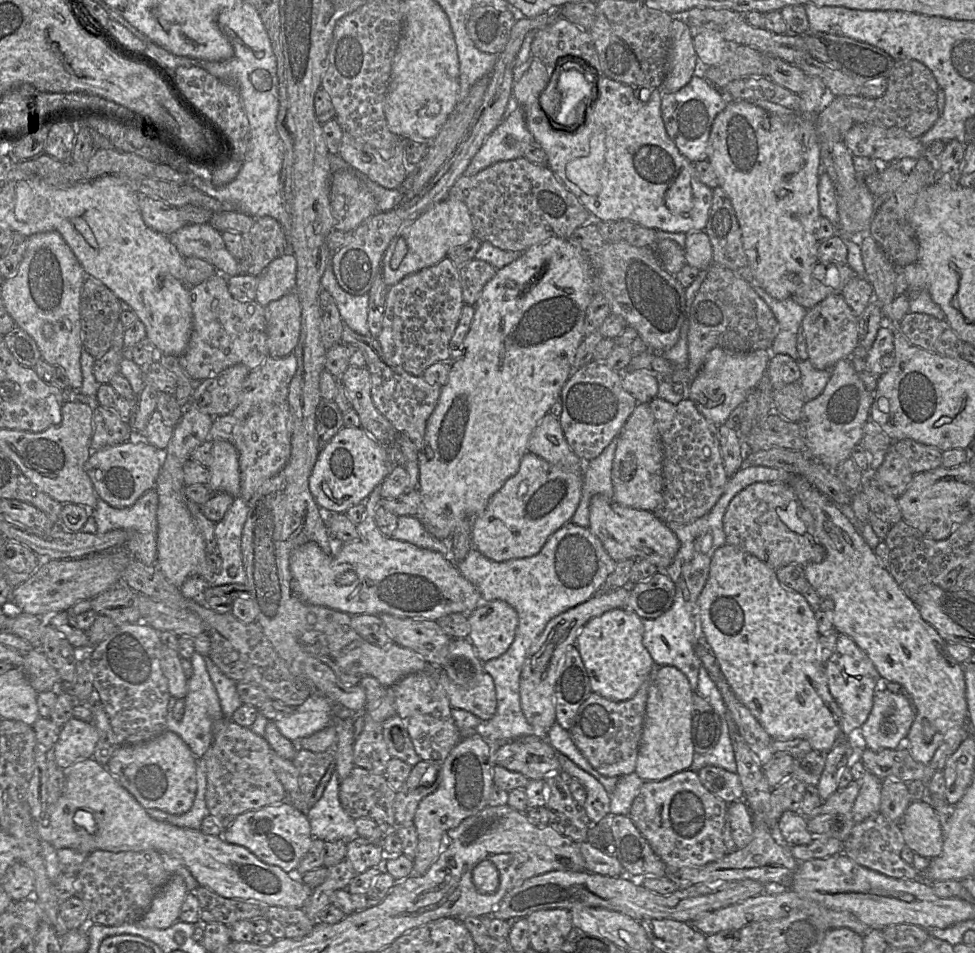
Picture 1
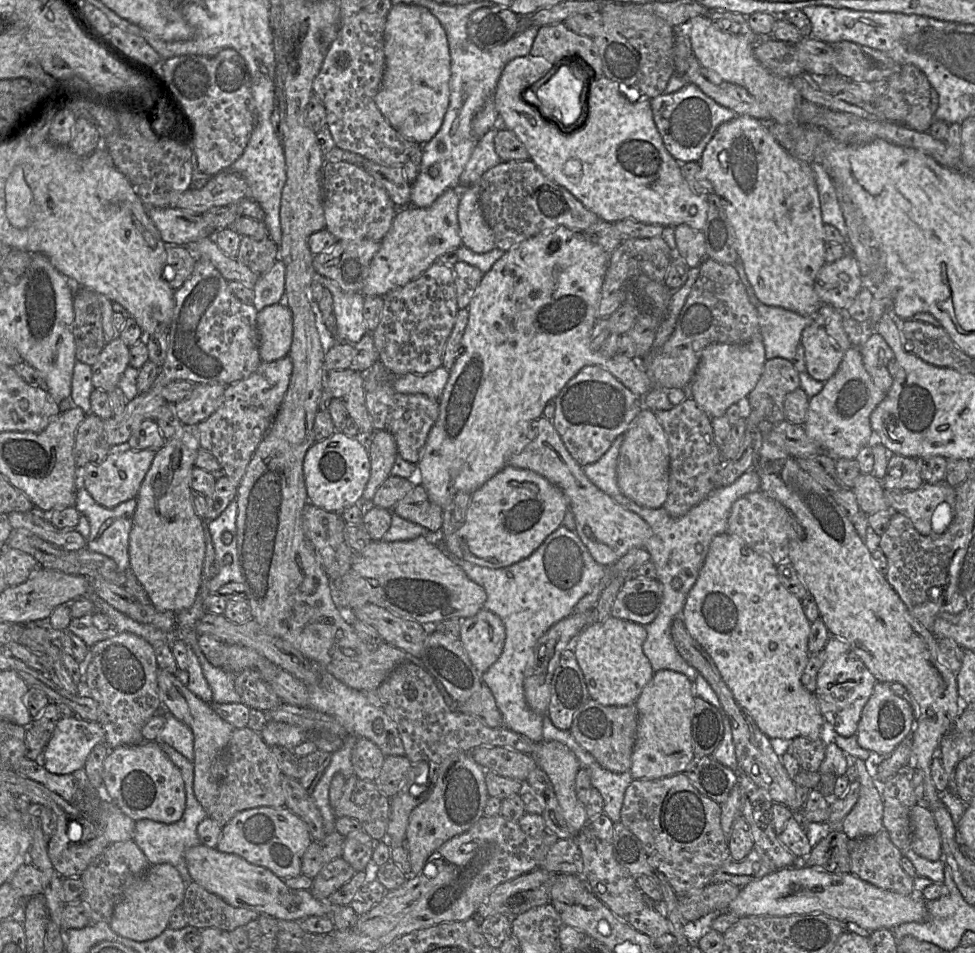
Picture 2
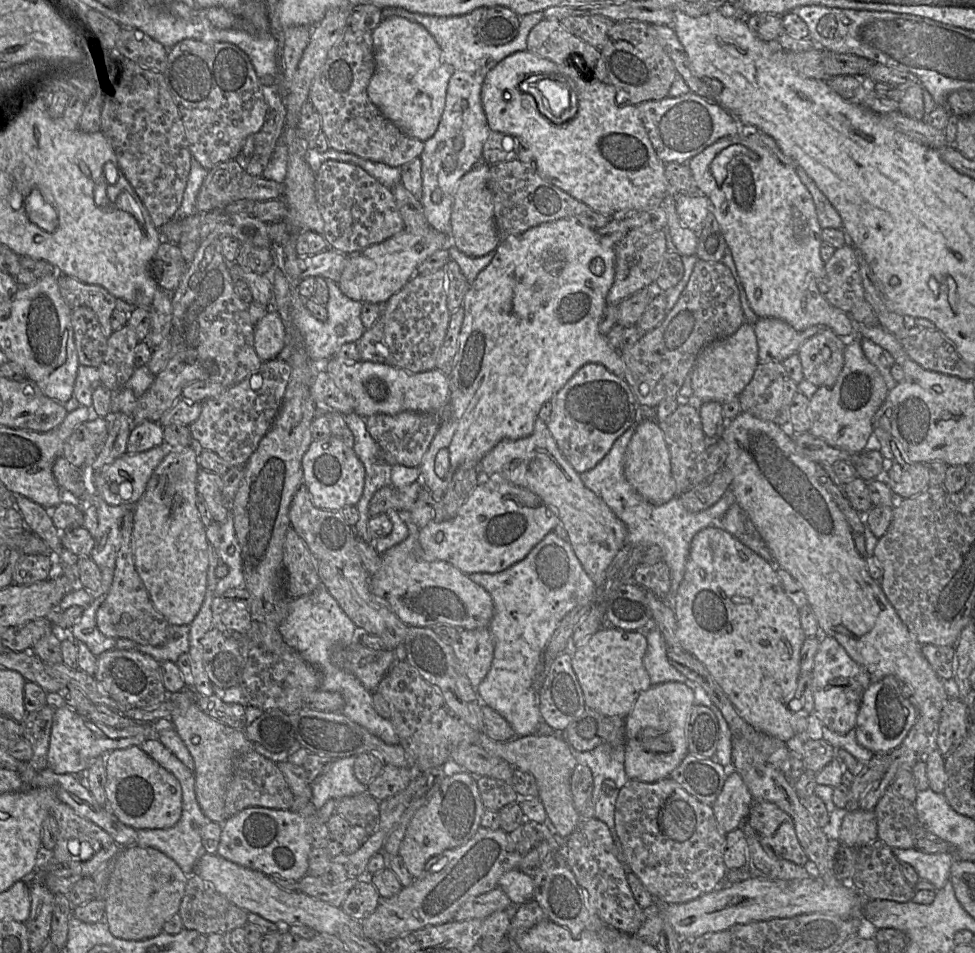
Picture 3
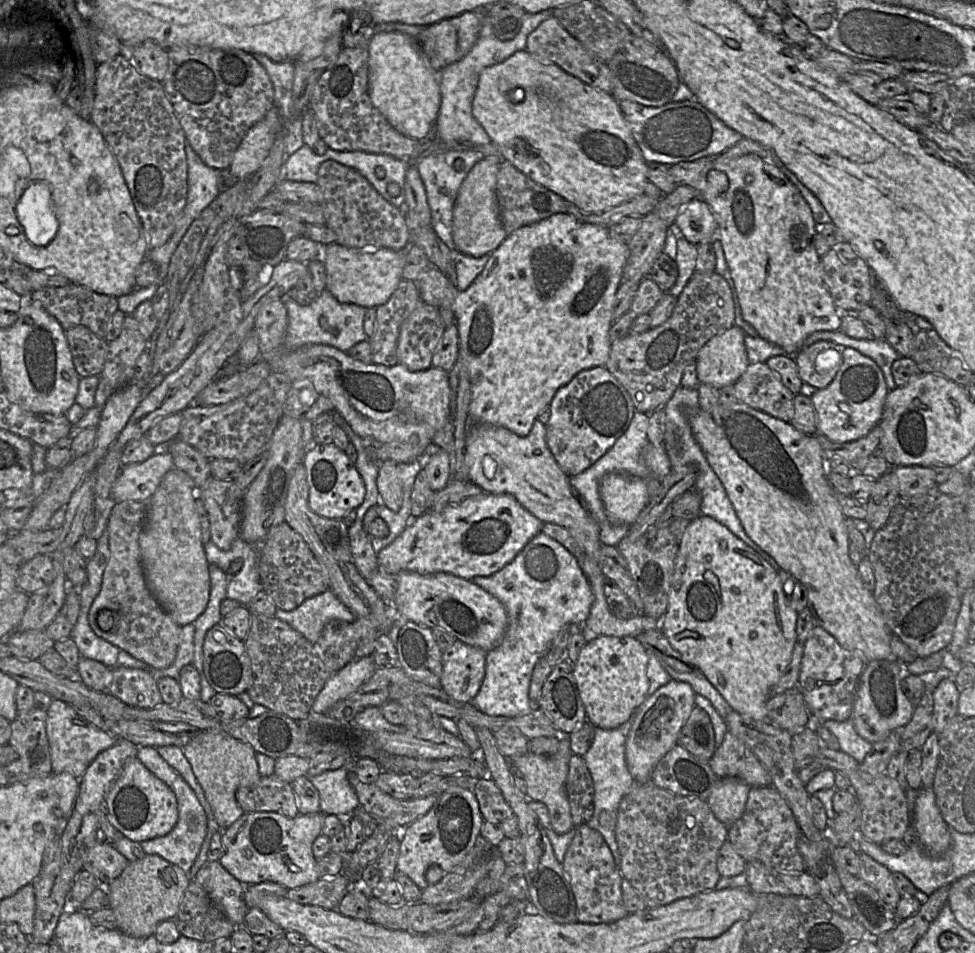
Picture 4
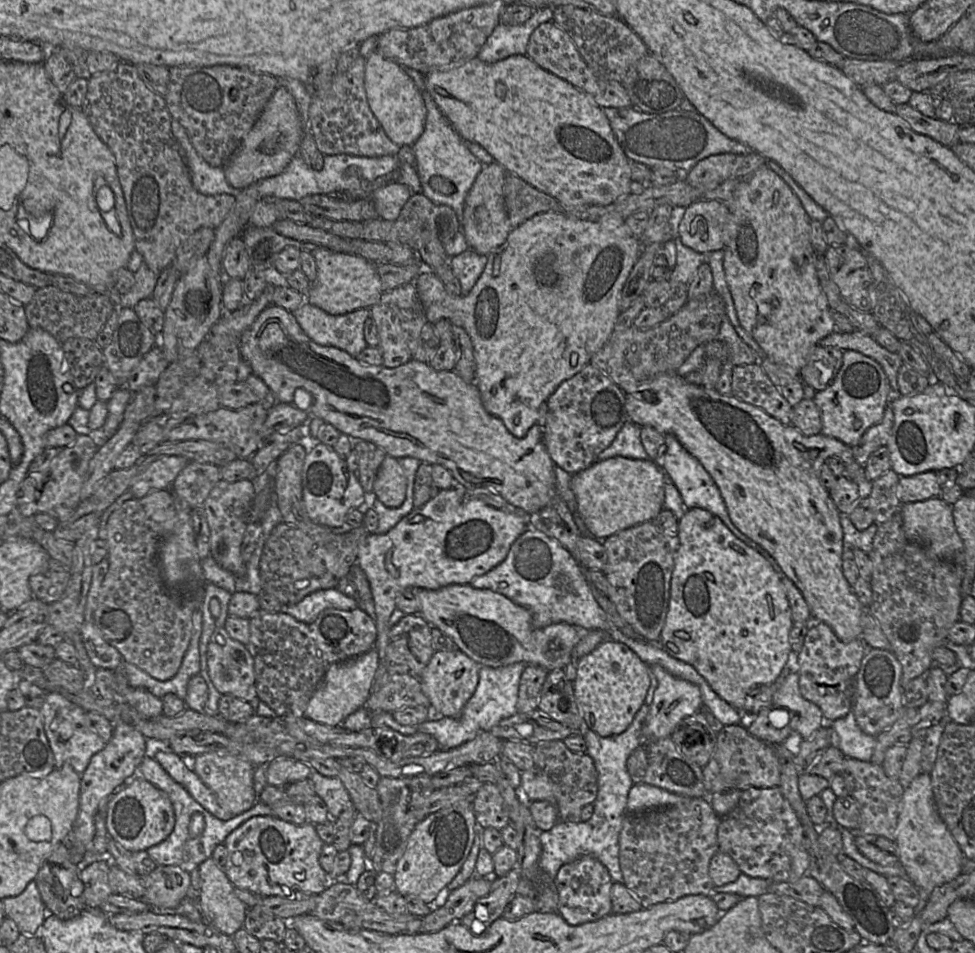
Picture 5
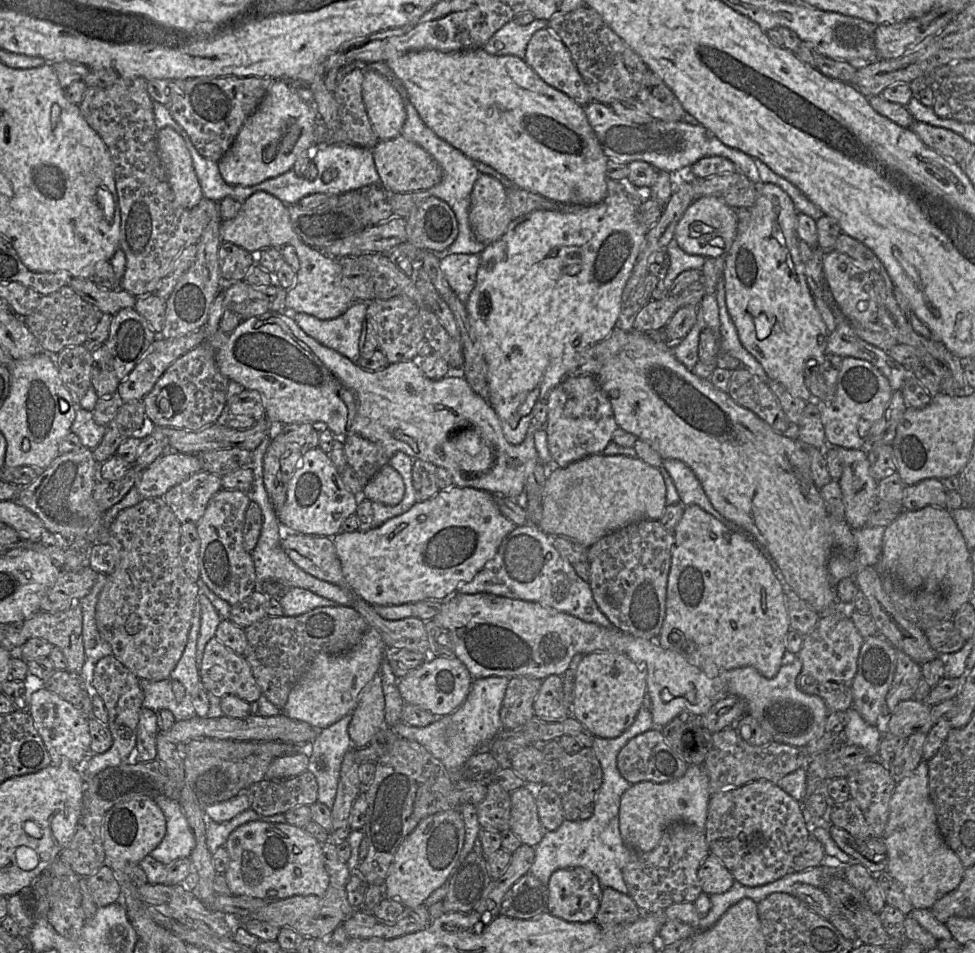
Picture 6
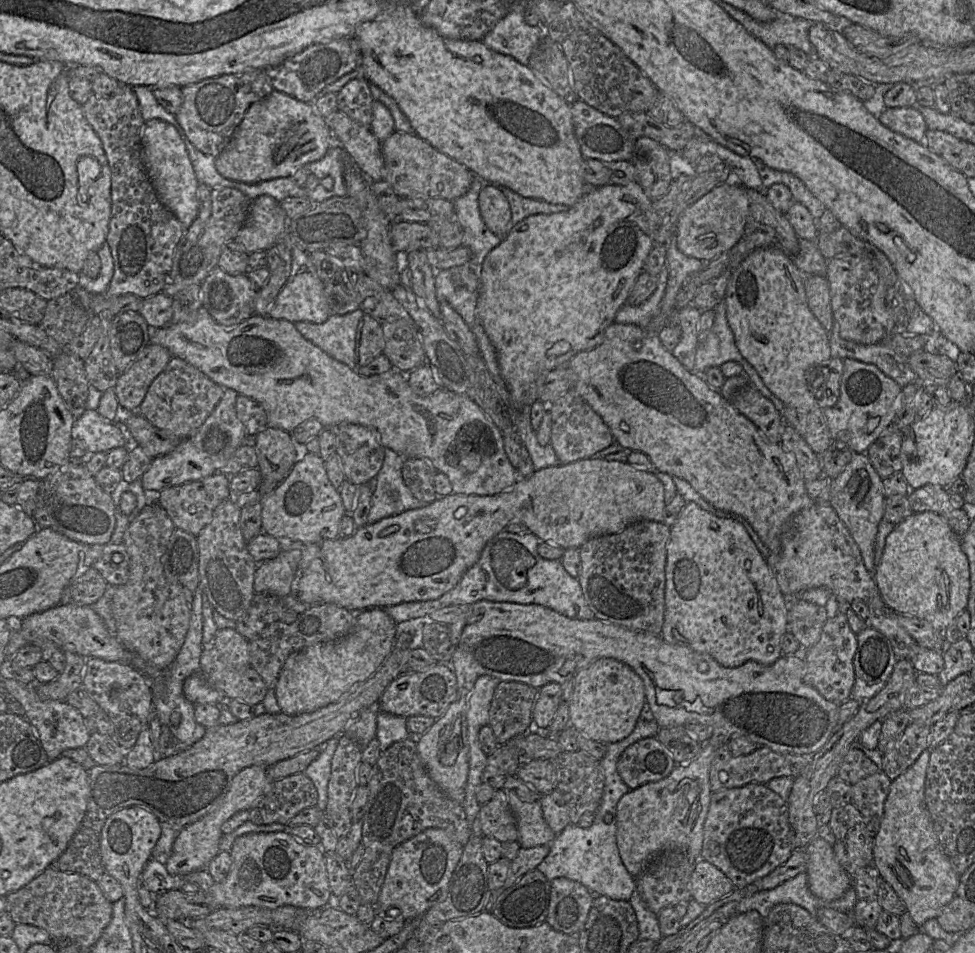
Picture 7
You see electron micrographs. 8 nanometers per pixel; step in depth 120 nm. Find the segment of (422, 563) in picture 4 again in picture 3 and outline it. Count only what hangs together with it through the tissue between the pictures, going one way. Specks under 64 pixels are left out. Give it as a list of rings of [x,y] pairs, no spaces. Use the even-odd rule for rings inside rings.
[[[479,472],[478,482],[454,518],[430,523],[419,530],[419,542],[431,560],[448,562],[466,575],[497,573],[509,568],[524,559],[548,533],[560,525],[560,520],[554,511],[528,489],[503,480],[498,474],[488,477]]]

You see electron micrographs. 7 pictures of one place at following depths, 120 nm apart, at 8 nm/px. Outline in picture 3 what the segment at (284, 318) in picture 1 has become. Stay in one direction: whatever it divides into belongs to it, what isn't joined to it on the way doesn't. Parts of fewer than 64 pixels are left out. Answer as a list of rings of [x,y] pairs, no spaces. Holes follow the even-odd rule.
[[[269,308],[254,326],[254,346],[259,358],[265,362],[275,359],[286,345],[287,329],[277,310]]]

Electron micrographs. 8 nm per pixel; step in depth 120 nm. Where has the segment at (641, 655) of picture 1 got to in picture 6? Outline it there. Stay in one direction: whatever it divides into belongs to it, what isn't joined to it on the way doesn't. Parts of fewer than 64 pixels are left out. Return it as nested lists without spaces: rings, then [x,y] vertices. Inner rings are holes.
[[[611,652],[586,654],[576,671],[572,716],[595,737],[616,738],[634,722],[646,690],[644,668],[625,655]]]

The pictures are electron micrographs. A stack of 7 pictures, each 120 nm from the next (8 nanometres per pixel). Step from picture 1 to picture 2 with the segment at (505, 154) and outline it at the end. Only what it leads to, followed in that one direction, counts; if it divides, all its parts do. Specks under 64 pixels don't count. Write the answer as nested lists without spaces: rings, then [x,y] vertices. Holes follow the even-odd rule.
[[[498,116],[496,127],[489,130],[481,137],[474,147],[470,159],[459,179],[459,189],[462,190],[471,185],[477,184],[481,176],[490,168],[502,162],[495,152],[494,139],[497,132],[503,129]]]

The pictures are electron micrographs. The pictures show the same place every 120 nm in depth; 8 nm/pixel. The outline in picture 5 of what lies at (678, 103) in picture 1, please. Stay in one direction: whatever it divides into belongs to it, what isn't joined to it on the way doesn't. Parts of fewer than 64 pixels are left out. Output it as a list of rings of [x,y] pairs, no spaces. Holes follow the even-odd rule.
[[[630,106],[603,108],[603,112],[628,160],[650,168],[665,167],[689,172],[699,161],[712,155],[742,155],[752,152],[749,147],[725,136],[696,110],[684,111],[677,108],[664,113],[649,114]]]

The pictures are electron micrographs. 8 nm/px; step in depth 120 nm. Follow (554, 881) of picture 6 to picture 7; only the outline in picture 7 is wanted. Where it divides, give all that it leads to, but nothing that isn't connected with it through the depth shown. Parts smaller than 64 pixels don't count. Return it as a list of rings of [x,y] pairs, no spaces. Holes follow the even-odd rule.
[[[555,878],[550,883],[548,911],[545,922],[554,930],[578,934],[584,927],[595,895],[582,884]]]

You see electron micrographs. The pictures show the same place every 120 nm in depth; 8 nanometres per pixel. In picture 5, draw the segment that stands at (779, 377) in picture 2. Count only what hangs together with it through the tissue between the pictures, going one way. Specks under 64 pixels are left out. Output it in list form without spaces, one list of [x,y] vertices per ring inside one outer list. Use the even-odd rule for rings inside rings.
[[[760,362],[731,369],[732,396],[761,408],[783,425],[791,425],[793,407],[771,382]]]

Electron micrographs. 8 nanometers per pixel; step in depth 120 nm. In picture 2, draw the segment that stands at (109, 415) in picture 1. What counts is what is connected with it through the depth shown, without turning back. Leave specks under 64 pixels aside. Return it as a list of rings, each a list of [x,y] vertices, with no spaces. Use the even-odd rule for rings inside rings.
[[[90,412],[76,430],[73,456],[77,468],[101,463],[110,451],[104,436],[104,420]]]

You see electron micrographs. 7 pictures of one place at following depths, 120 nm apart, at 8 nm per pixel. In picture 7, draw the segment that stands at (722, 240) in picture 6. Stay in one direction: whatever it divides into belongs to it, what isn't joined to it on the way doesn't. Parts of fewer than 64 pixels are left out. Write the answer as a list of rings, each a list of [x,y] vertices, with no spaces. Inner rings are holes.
[[[723,182],[689,205],[676,224],[679,250],[700,260],[709,260],[731,250],[743,237],[749,212],[746,189],[740,183]]]

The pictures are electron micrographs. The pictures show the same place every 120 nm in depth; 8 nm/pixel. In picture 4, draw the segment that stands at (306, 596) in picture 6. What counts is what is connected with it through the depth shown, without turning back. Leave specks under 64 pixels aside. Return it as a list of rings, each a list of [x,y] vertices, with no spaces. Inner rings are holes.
[[[330,589],[306,599],[292,611],[277,609],[274,617],[289,624],[311,643],[318,641],[329,621],[337,619],[351,623],[356,619]]]

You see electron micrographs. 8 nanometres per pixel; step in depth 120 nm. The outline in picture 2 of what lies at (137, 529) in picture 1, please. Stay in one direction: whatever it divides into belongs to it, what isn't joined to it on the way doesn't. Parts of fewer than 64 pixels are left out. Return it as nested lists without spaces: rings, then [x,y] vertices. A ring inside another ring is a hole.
[[[79,485],[76,492],[74,507],[80,514],[85,515],[90,523],[87,548],[112,558],[120,571],[129,571],[130,569],[129,538],[136,506],[136,498],[133,498],[109,509],[97,503],[85,487]]]

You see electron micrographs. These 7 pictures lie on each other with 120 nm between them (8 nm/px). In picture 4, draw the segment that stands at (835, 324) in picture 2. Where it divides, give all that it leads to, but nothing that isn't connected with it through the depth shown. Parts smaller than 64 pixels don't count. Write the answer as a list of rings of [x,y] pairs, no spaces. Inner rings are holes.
[[[829,341],[803,347],[794,355],[802,381],[817,390],[826,388],[841,367],[843,348]]]

